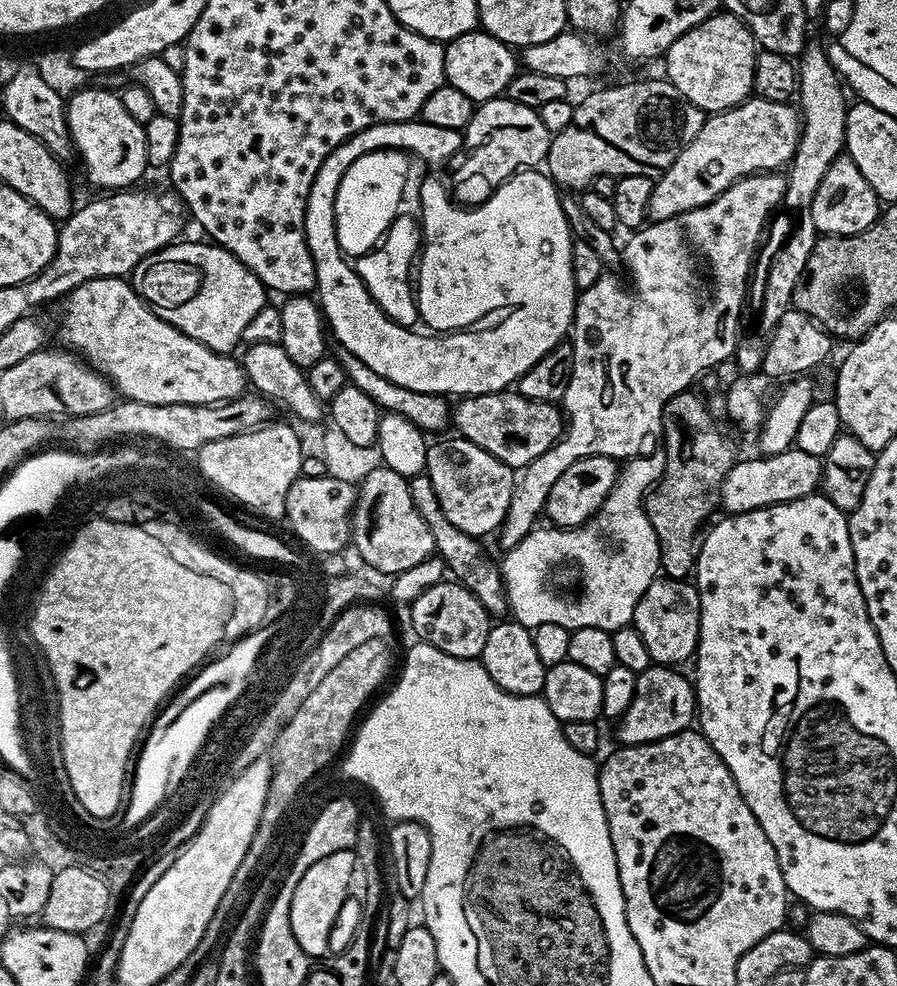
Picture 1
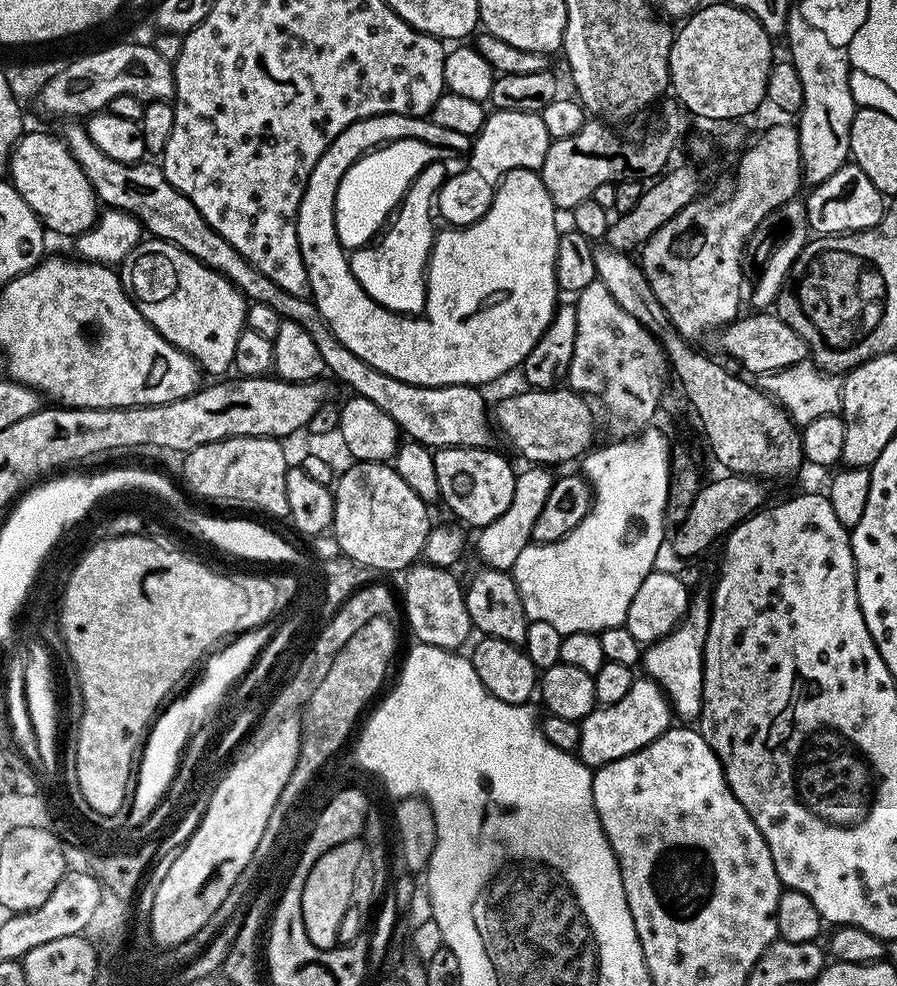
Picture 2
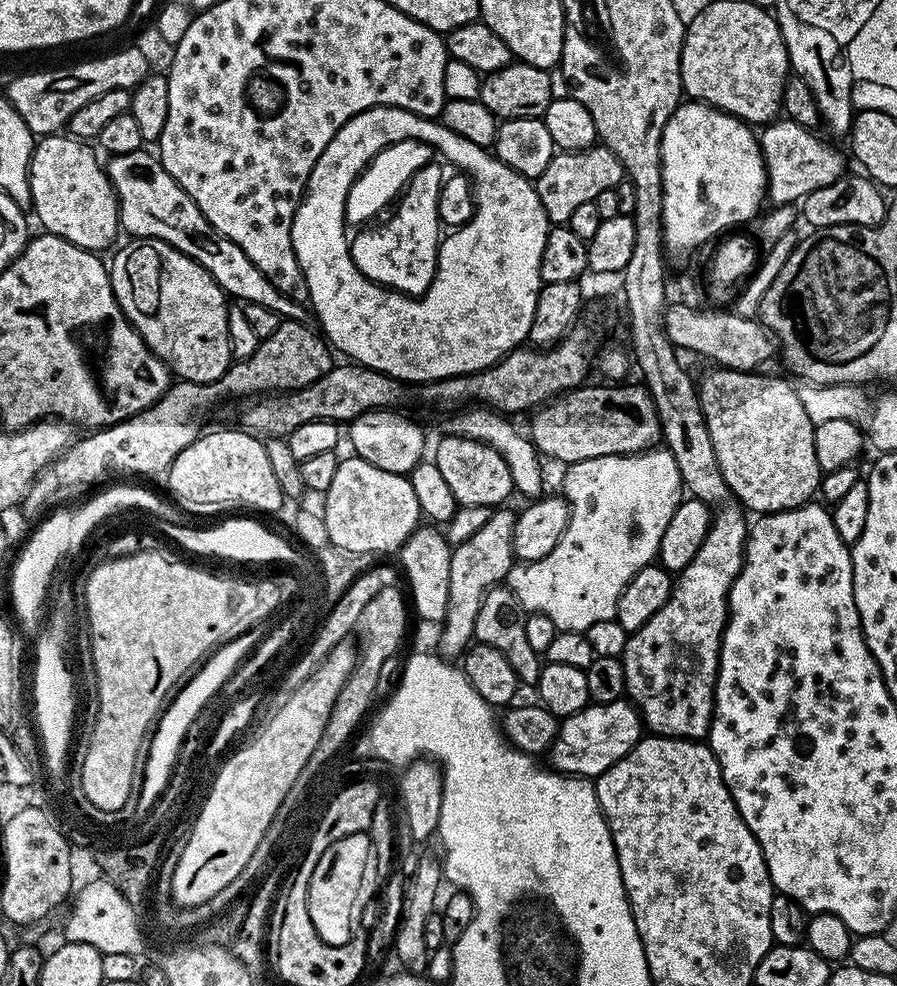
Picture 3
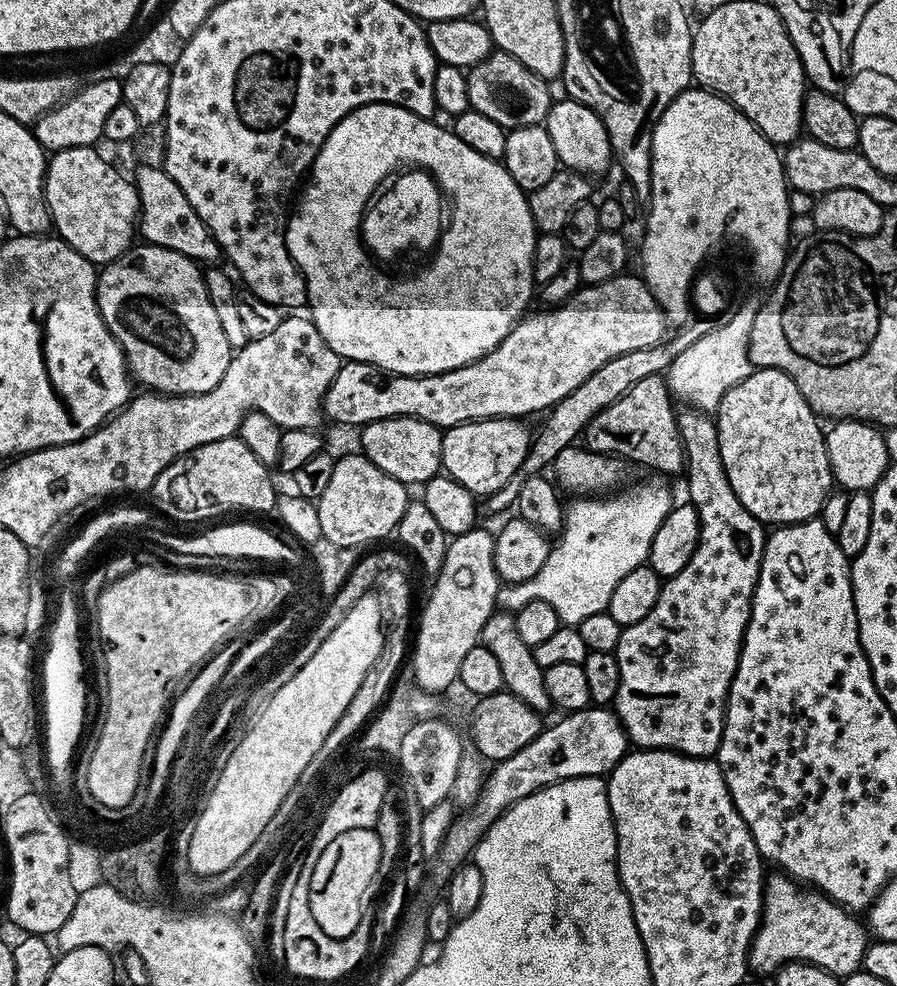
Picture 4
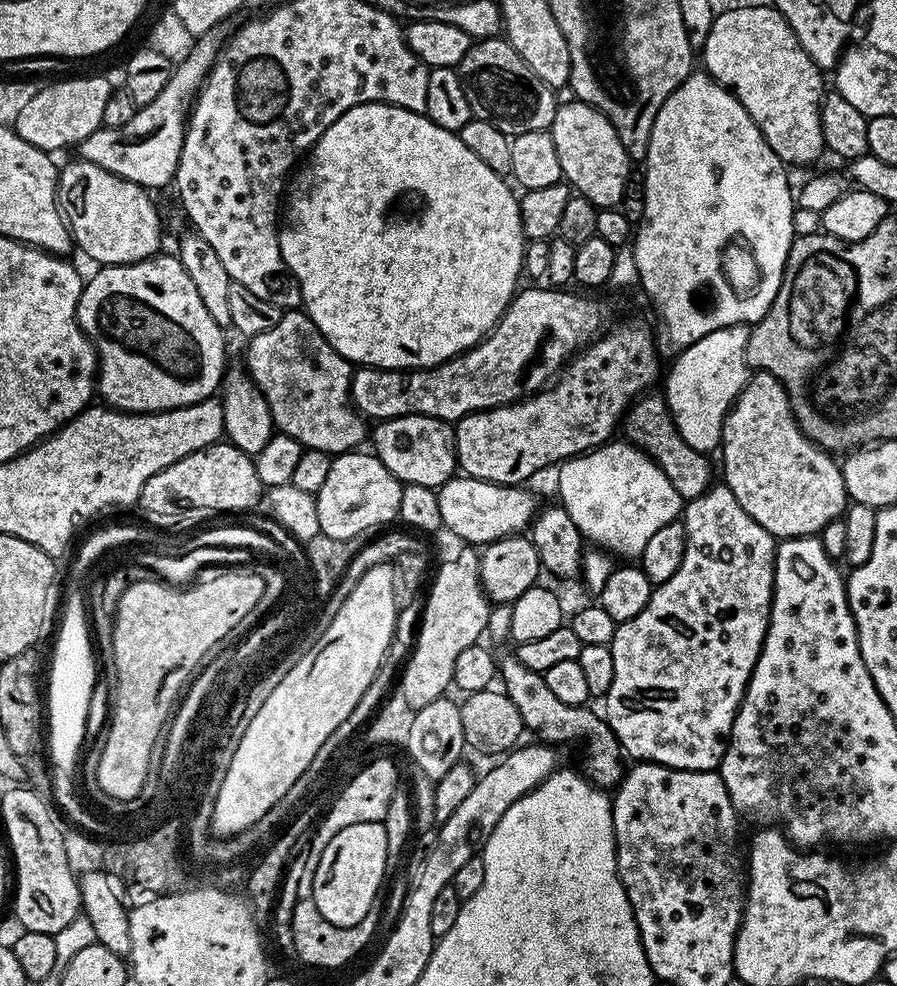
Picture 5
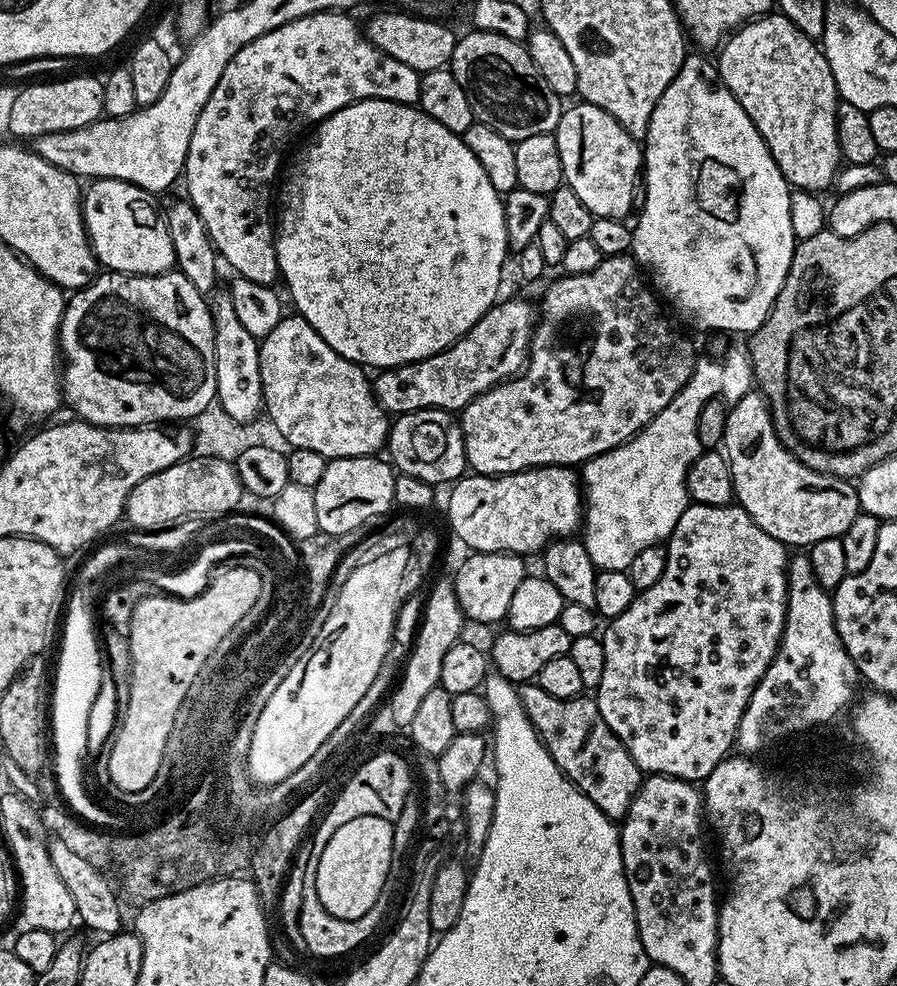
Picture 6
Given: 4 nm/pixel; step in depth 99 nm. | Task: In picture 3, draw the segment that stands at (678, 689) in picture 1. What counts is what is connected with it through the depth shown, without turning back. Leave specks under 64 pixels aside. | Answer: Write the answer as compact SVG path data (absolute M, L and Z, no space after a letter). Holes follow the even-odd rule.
M627 699L609 704L589 703L578 714L565 716L559 721L557 736L546 752L552 759L551 767L565 776L595 778L602 775L633 748L642 735L642 721L636 705Z

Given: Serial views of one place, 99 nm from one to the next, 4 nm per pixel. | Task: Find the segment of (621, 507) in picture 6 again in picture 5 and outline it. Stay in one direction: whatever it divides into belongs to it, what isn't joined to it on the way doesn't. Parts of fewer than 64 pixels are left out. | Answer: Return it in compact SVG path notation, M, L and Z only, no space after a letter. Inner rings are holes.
M735 324L722 330L698 338L689 348L671 361L672 369L667 369L668 385L662 389L668 402L672 420L682 434L682 438L694 450L705 454L721 447L724 438L724 417L736 401L742 389L748 384L750 369L744 353L748 346L749 325ZM613 439L590 452L583 452L581 456L572 456L569 460L563 461L558 468L560 473L556 476L556 488L560 491L559 503L566 514L574 518L574 526L578 526L589 545L607 550L616 558L638 558L646 542L650 542L650 537L681 515L682 501L670 478L662 474L659 466L641 448L619 439Z

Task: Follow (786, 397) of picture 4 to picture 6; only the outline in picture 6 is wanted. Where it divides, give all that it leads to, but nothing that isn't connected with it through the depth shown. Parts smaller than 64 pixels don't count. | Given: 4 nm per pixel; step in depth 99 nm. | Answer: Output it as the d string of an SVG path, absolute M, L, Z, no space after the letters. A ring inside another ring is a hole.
M749 390L731 407L732 409L729 412L727 409L723 417L722 448L728 457L735 503L744 508L746 514L750 514L753 522L762 526L766 534L782 541L785 546L793 546L792 544L810 546L814 542L822 542L822 538L841 537L846 530L850 530L850 522L854 522L854 518L862 511L860 499L856 493L857 485L851 479L822 474L798 462L798 458L794 458L794 454L790 454L786 446L782 446L776 428L772 425L772 413L768 402L759 391Z

